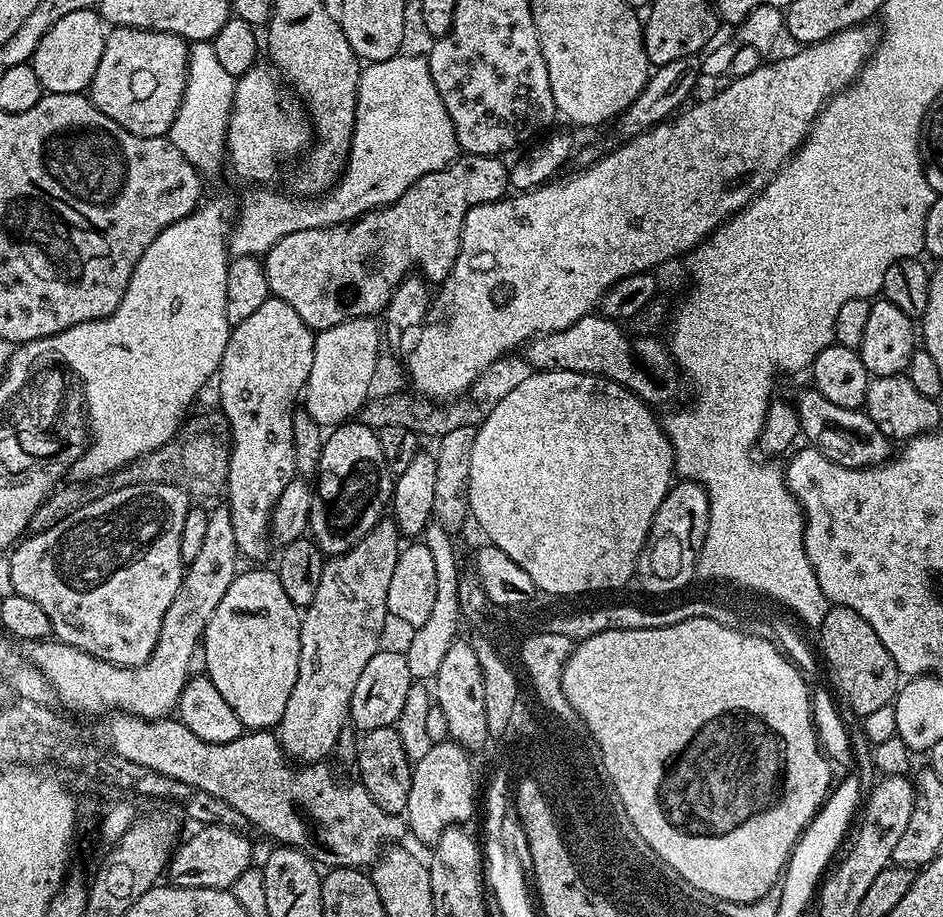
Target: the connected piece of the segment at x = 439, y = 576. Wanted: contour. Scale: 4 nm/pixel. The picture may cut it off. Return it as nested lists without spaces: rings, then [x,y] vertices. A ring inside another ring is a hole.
[[[435,522],[429,523],[422,533],[422,543],[430,548],[430,553],[434,556],[437,589],[434,606],[431,607],[426,622],[411,633],[413,636],[409,638],[408,648],[404,652],[410,674],[416,682],[428,682],[435,678],[442,662],[442,654],[446,654],[446,650],[458,638],[459,632],[456,631],[460,628],[460,608],[462,609],[462,602],[458,598],[458,582],[462,568],[461,565],[456,565],[456,548],[452,545],[452,536],[449,529]]]

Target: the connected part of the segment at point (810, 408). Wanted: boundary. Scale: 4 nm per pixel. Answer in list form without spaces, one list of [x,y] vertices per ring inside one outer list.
[[[809,390],[800,397],[795,397],[794,403],[803,439],[826,458],[830,458],[830,462],[838,462],[838,466],[847,468],[870,468],[883,464],[893,455],[894,447],[892,448],[891,444],[893,441],[879,424],[875,424],[868,417],[867,412],[858,408],[834,406],[830,398],[815,390]]]

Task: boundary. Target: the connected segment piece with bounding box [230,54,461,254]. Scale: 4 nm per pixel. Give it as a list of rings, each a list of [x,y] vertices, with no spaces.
[[[397,54],[363,65],[360,85],[356,88],[356,125],[352,135],[352,149],[348,152],[348,163],[335,187],[315,198],[296,198],[300,200],[287,200],[276,192],[270,192],[266,186],[253,187],[256,188],[253,192],[245,194],[230,232],[230,248],[233,253],[263,254],[272,249],[275,240],[286,234],[307,228],[332,228],[335,224],[349,223],[366,215],[373,208],[384,208],[387,204],[392,204],[402,198],[402,194],[406,194],[406,190],[416,180],[456,161],[461,147],[454,134],[454,122],[450,122],[446,106],[442,106],[442,98],[434,86],[427,59],[423,55],[404,55]]]

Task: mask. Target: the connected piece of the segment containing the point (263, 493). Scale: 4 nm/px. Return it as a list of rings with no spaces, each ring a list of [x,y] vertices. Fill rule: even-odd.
[[[270,298],[246,318],[246,322],[235,325],[229,331],[226,350],[218,369],[216,388],[220,391],[219,411],[228,419],[232,431],[232,453],[228,467],[226,507],[230,510],[230,522],[234,526],[236,547],[241,557],[249,556],[252,562],[260,562],[268,552],[269,520],[282,490],[296,478],[294,462],[294,440],[291,438],[292,403],[301,399],[306,382],[310,378],[310,366],[314,363],[316,333],[298,318],[298,310],[285,300]]]

